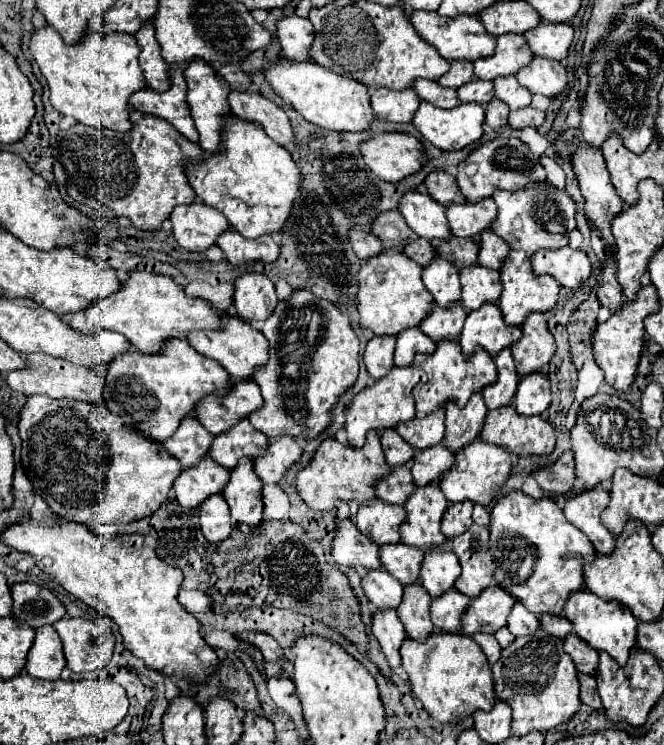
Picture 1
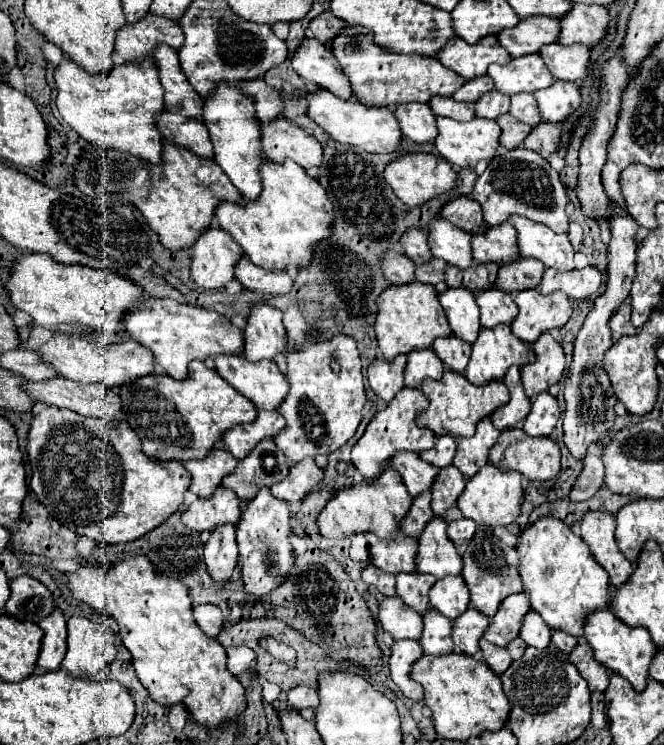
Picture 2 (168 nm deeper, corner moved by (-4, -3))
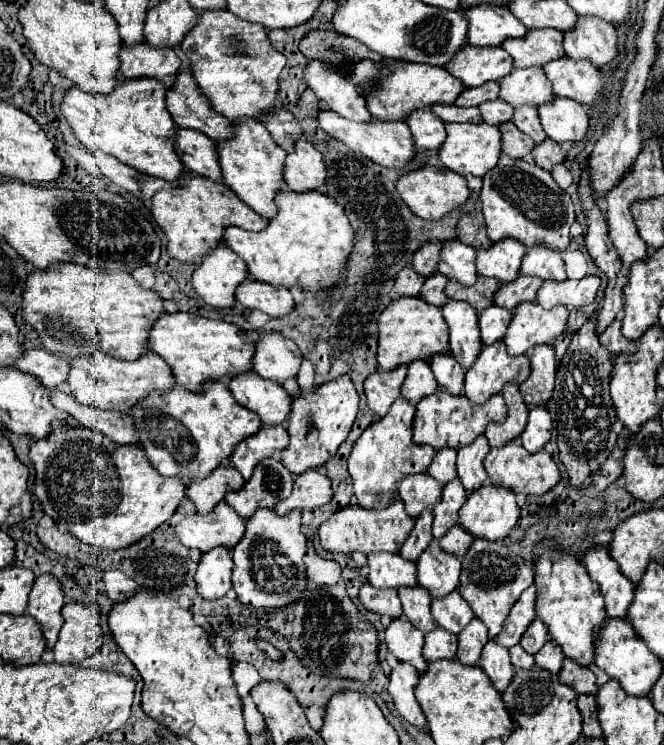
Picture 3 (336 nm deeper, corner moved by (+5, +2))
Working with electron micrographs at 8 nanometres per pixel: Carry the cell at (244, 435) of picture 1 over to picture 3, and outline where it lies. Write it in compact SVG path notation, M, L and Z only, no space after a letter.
M263 458L255 470L253 478L237 490L237 494L225 494L225 502L235 508L243 518L249 518L259 506L273 508L277 500L291 494L295 476L283 466L279 458Z

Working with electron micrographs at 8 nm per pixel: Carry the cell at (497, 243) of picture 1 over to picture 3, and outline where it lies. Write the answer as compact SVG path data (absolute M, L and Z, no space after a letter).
M519 274L517 280L513 280L505 286L499 286L499 290L495 294L495 304L503 306L507 310L513 310L519 302L525 302L525 300L533 302L539 286L541 286L541 278Z

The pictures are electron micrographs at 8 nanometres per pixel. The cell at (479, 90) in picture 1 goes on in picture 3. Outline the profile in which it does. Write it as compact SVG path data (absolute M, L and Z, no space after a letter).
M495 98L493 102L483 102L479 106L481 110L481 116L487 124L501 124L501 122L507 122L513 118L513 106L509 106L509 102L501 100L501 98Z

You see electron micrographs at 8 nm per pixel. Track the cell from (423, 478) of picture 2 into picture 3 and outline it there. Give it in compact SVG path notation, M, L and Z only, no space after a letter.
M407 474L399 482L399 498L405 504L409 516L417 518L423 508L433 506L441 498L441 484L429 474Z

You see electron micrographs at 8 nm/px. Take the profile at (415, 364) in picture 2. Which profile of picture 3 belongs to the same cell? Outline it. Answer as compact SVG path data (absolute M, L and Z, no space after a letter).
M411 362L407 366L407 376L401 386L401 394L411 402L417 404L421 398L433 394L437 390L437 380L429 362Z

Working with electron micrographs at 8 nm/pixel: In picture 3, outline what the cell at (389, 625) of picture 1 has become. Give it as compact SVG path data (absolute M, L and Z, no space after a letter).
M397 662L391 670L391 682L389 682L389 694L395 702L395 708L399 710L399 714L419 726L419 728L425 728L427 720L425 720L425 714L421 712L421 706L419 702L415 700L415 694L413 694L413 688L419 680L417 676L417 670L413 666L409 666L409 662Z

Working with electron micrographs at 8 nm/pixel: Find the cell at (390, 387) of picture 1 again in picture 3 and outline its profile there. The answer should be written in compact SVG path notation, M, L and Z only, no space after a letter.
M397 398L393 402L389 414L381 418L379 422L373 422L365 428L365 432L355 442L351 454L349 454L349 474L353 478L353 490L363 508L377 508L387 506L393 500L393 492L397 492L397 482L415 472L425 472L435 450L431 446L417 446L413 442L413 422L415 406L409 404L407 398Z

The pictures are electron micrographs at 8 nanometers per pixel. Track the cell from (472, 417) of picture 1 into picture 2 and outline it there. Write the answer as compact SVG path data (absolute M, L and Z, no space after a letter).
M484 419L478 425L478 431L470 439L458 439L458 451L454 457L454 467L466 475L466 479L474 477L486 463L488 463L488 453L492 445L498 439L498 429L492 427L490 419Z

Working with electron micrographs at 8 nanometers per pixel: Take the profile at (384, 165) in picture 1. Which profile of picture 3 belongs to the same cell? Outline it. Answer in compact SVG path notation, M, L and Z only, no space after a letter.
M421 166L413 172L407 172L403 174L399 180L397 180L397 194L401 196L401 200L411 208L413 214L417 214L419 218L443 218L451 208L463 204L467 198L469 198L469 188L467 188L467 182L461 174L455 174L451 170L439 170L439 168L433 168L433 166Z

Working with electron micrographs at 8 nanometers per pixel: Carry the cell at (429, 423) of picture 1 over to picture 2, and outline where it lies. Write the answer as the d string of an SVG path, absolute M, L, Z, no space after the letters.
M446 437L446 439L436 439L436 447L426 451L426 455L420 455L420 457L426 463L442 469L442 467L448 467L452 463L454 455L456 455L456 439Z

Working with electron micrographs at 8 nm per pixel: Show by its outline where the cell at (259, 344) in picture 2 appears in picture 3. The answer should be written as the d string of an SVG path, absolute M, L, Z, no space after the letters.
M261 332L255 346L253 370L275 382L283 382L289 376L297 376L301 362L301 352L293 340L279 332Z

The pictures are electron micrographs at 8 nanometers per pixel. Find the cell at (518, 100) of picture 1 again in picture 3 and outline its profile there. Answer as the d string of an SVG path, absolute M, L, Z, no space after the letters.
M519 106L519 108L515 108L513 124L521 132L531 136L535 142L541 142L541 140L547 138L547 134L543 132L543 128L539 124L539 116L537 116L537 108L535 106Z

